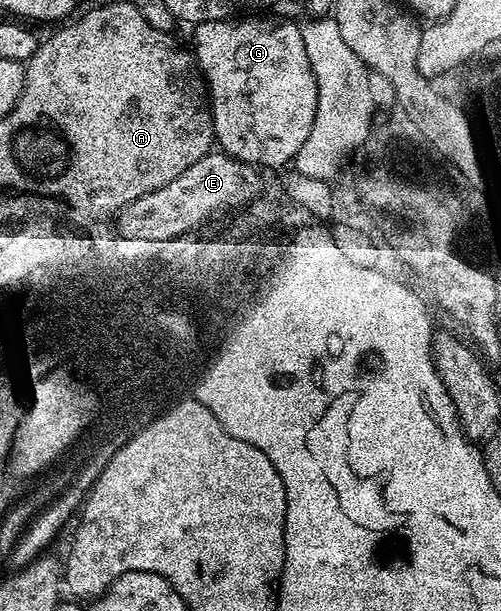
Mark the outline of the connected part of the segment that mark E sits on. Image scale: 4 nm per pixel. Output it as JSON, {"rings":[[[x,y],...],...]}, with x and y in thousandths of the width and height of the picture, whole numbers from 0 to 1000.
{"rings":[[[447,249],[413,252],[393,268],[369,275],[353,295],[337,295],[329,308],[297,314],[244,345],[244,386],[287,393],[337,393],[363,383],[379,383],[399,375],[403,363],[419,360],[443,344],[485,340],[521,311],[519,280],[507,270],[477,265]]]}

